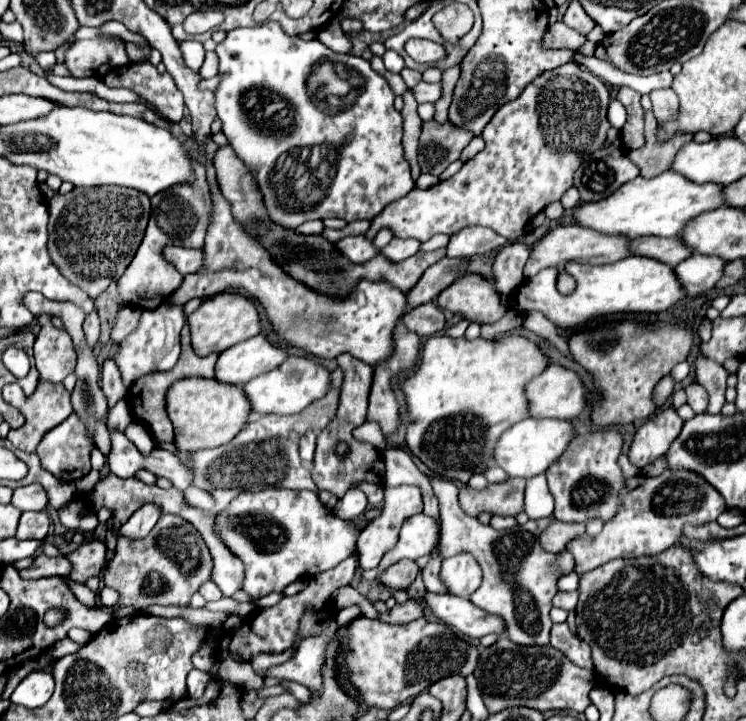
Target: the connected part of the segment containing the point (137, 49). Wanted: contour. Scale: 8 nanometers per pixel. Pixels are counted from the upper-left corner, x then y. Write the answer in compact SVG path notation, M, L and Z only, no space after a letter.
M128 42L126 44L126 52L130 56L130 62L140 62L142 58L150 58L150 50L142 44L134 44L134 42Z

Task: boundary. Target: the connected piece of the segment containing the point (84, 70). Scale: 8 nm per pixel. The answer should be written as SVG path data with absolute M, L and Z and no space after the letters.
M76 40L64 54L64 64L72 78L94 76L98 66L108 60L106 48L96 40Z

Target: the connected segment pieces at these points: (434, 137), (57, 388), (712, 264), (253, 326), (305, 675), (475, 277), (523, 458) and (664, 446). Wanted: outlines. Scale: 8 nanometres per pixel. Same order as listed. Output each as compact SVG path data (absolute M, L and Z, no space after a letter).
M434 120L422 124L420 136L420 152L418 162L422 172L440 176L448 164L458 160L462 148L472 140L472 134L466 130L458 130L456 126L442 124L438 126Z
M44 380L38 384L36 392L34 392L30 398L26 398L18 386L6 386L6 388L4 388L4 400L6 400L8 404L12 404L12 406L18 406L18 410L22 410L22 414L24 414L24 418L26 418L24 426L8 432L8 440L10 440L16 448L20 448L20 450L24 450L24 452L34 452L36 446L38 446L38 442L42 440L42 436L44 436L48 430L52 430L54 426L58 426L60 422L64 422L64 420L72 414L70 392L68 392L62 384L52 384L52 382L44 382Z
M694 254L684 262L680 262L674 268L674 272L678 274L678 280L686 286L688 296L696 296L700 292L714 288L714 284L724 274L724 266L726 266L724 258Z
M220 292L214 298L208 298L198 310L188 316L188 324L192 332L192 348L198 356L208 356L210 352L224 352L232 344L248 340L262 330L256 304L236 292Z
M308 638L300 644L296 654L278 666L268 668L264 676L274 676L274 678L286 678L300 682L308 688L320 688L322 678L320 678L320 666L322 666L322 656L324 656L324 638Z
M464 274L444 288L438 294L438 306L478 324L492 324L504 316L494 280L480 274Z
M526 418L514 424L506 434L502 434L498 446L494 448L494 460L502 466L512 478L532 478L544 474L570 446L576 438L576 424L572 420L558 420L558 418Z
M660 408L636 430L636 436L628 450L630 462L638 468L644 468L658 456L666 454L670 444L680 434L682 424L684 420L676 414L674 408Z

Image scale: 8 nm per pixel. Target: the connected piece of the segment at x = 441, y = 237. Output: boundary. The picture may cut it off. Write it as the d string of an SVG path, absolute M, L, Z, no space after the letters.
M436 234L434 238L428 240L428 244L422 244L420 250L436 250L436 248L448 246L448 242L450 242L450 236L446 236L446 234Z

